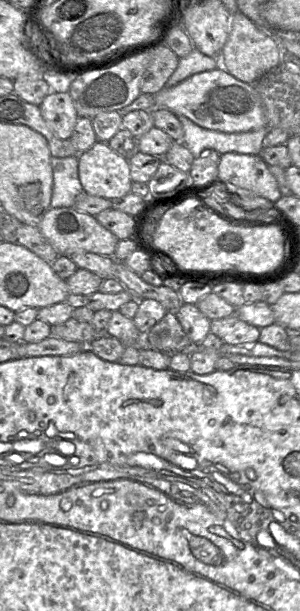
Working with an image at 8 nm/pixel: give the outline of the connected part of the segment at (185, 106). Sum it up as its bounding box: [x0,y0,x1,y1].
[154,67,267,132]

